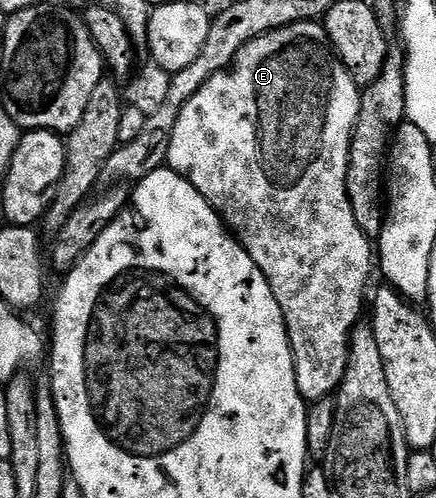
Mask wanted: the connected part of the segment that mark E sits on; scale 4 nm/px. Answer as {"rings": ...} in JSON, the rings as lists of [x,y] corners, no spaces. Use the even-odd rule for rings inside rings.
{"rings":[[[316,20],[296,21],[294,25],[285,25],[282,29],[273,29],[269,33],[257,37],[237,52],[228,69],[220,69],[185,106],[181,109],[179,119],[175,123],[175,131],[171,135],[168,168],[174,169],[181,177],[185,177],[207,199],[207,203],[225,222],[230,233],[237,242],[251,255],[253,262],[263,271],[275,299],[285,316],[285,326],[289,332],[289,342],[293,348],[293,362],[297,372],[297,386],[306,402],[326,400],[336,394],[341,387],[341,380],[349,366],[349,338],[353,336],[361,317],[361,304],[366,304],[365,284],[369,276],[375,273],[375,245],[355,221],[355,211],[351,209],[351,199],[347,195],[347,167],[349,152],[353,142],[353,128],[357,125],[361,111],[362,90],[353,76],[347,71],[340,57],[333,52],[325,35],[324,28]]]}

